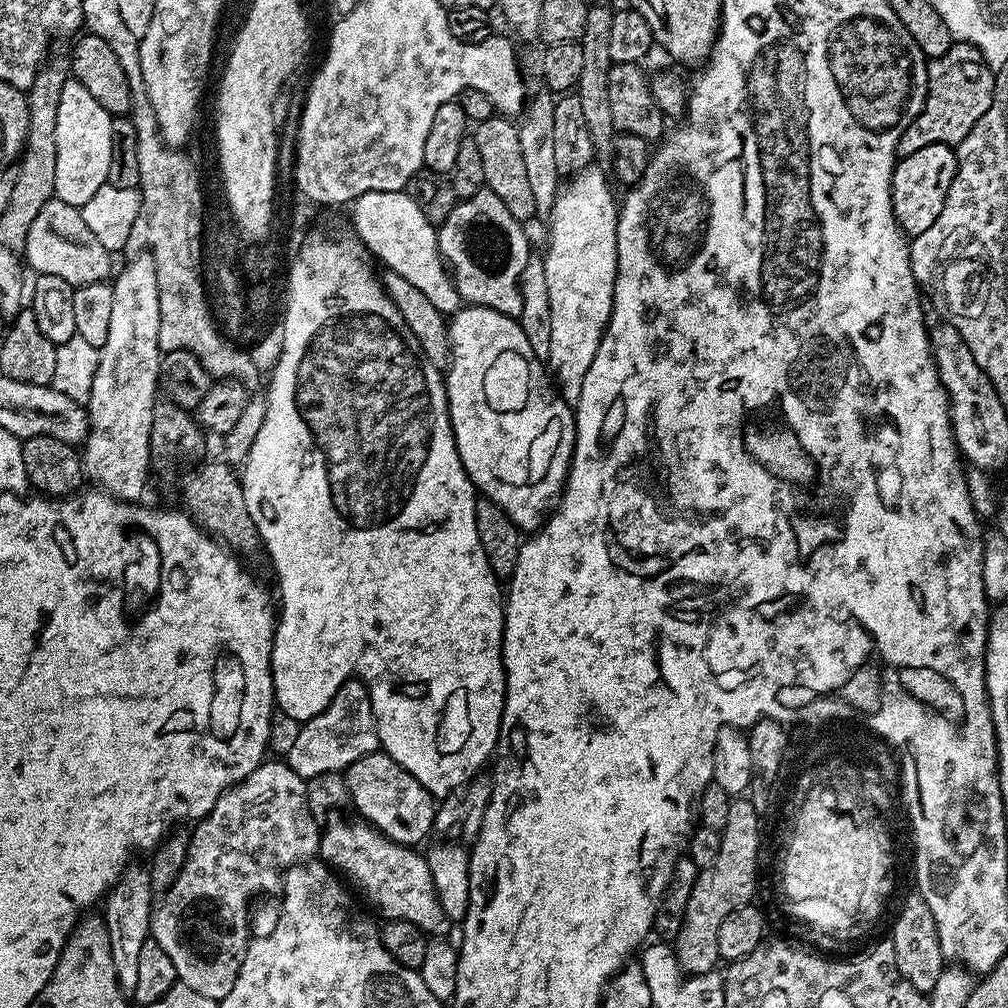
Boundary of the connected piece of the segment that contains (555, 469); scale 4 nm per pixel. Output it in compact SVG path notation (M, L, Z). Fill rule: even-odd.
M464 306L451 317L448 325L448 340L452 343L452 359L449 360L446 369L448 413L452 423L452 437L456 443L458 458L462 462L466 474L472 479L477 493L498 502L498 506L502 506L502 510L506 510L506 514L516 523L521 533L531 534L544 523L546 517L553 511L554 505L559 501L564 491L564 483L568 481L568 467L572 464L572 455L576 445L576 413L573 405L567 404L564 397L560 395L545 361L536 357L526 334L522 334L522 326L517 317L507 316L493 308Z

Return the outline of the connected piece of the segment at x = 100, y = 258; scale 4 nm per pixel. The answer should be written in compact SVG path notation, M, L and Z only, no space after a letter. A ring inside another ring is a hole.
M55 198L48 200L46 206L42 206L42 210L38 210L38 216L34 218L34 222L30 222L30 234L26 234L22 256L27 267L31 271L33 268L33 273L58 274L58 278L66 278L66 282L70 282L73 286L99 284L107 281L114 272L114 267L112 268L113 253L108 252L106 246L102 246L102 242L98 242L98 238L94 238L94 234L90 234L90 226L86 226L80 209Z

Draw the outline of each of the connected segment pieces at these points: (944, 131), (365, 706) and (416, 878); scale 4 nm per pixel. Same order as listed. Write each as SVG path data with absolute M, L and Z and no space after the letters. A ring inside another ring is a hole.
M963 42L953 43L945 56L928 60L928 93L926 102L910 126L902 134L896 147L900 156L914 154L922 146L935 144L957 145L974 130L974 122L986 114L996 93L996 77L993 69L982 58L978 49Z
M355 678L341 686L322 714L303 721L299 728L300 733L288 748L286 762L290 770L294 770L294 774L298 774L305 782L318 774L343 773L354 762L358 762L358 758L380 748L376 714L368 696L368 686Z
M355 818L356 820L336 819L329 819L326 827L321 831L319 859L329 868L343 874L349 881L352 879L368 895L369 902L384 915L384 918L414 922L414 926L421 928L425 934L443 933L440 931L443 930L444 924L446 925L446 917L438 902L438 894L434 890L434 878L427 859L421 853L419 856L415 847L399 844L386 838L374 825L363 818Z

